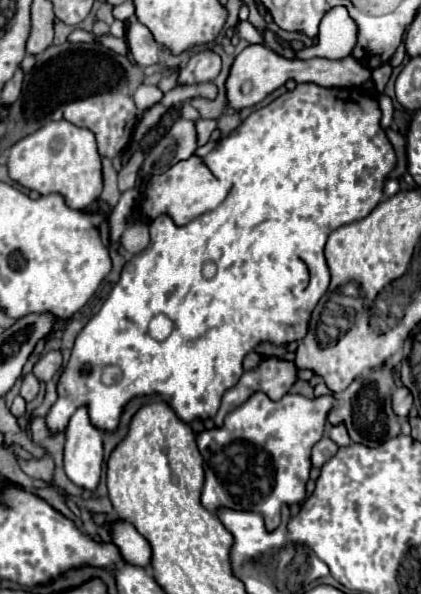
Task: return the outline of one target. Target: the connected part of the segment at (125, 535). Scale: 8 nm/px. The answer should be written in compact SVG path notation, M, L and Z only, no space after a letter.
M121 520L111 528L111 542L121 550L127 562L135 566L149 566L151 546L129 522Z

